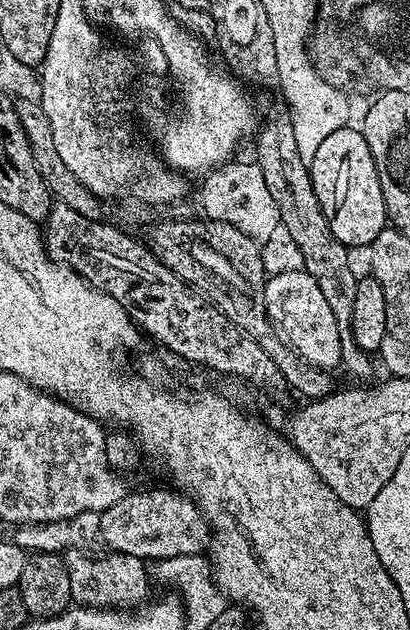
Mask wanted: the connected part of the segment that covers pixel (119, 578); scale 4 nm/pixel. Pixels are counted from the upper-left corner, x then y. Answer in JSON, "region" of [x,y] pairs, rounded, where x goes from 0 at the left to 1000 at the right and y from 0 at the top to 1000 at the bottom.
{"region":[[[168,870],[159,878],[159,887],[163,890],[163,903],[168,905],[168,937],[173,938],[176,954],[193,962],[249,962],[256,965],[278,965],[283,968],[327,968],[351,957],[361,951],[359,946],[359,914],[363,921],[363,908],[354,903],[351,890],[337,889],[329,883],[315,879],[295,879],[293,876],[261,876],[259,879],[241,879],[251,883],[220,883],[220,875],[200,870]]]}

